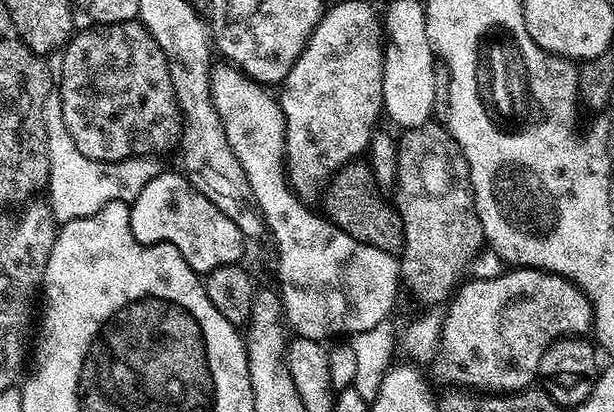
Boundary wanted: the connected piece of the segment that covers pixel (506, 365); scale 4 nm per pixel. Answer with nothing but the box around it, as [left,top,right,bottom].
[430,268,594,394]

